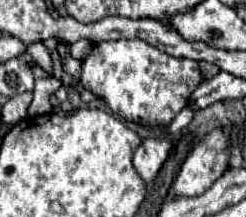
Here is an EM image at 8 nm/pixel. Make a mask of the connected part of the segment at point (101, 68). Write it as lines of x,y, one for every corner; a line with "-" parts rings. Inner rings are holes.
108,40
94,44
92,52
82,60
80,76
80,84
104,98
112,112
130,122
150,126
170,124
188,104
192,90
200,82
202,74
196,60
174,58
144,40

